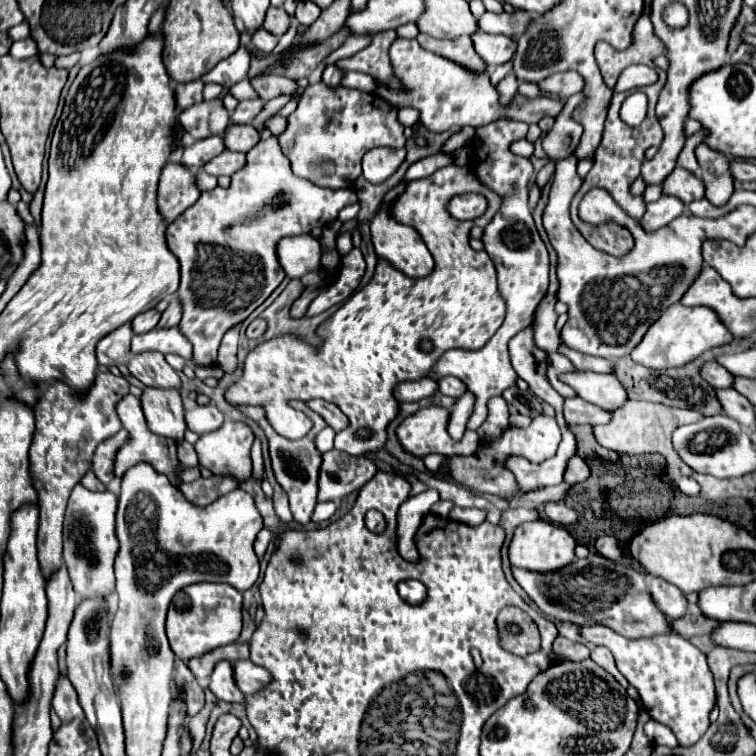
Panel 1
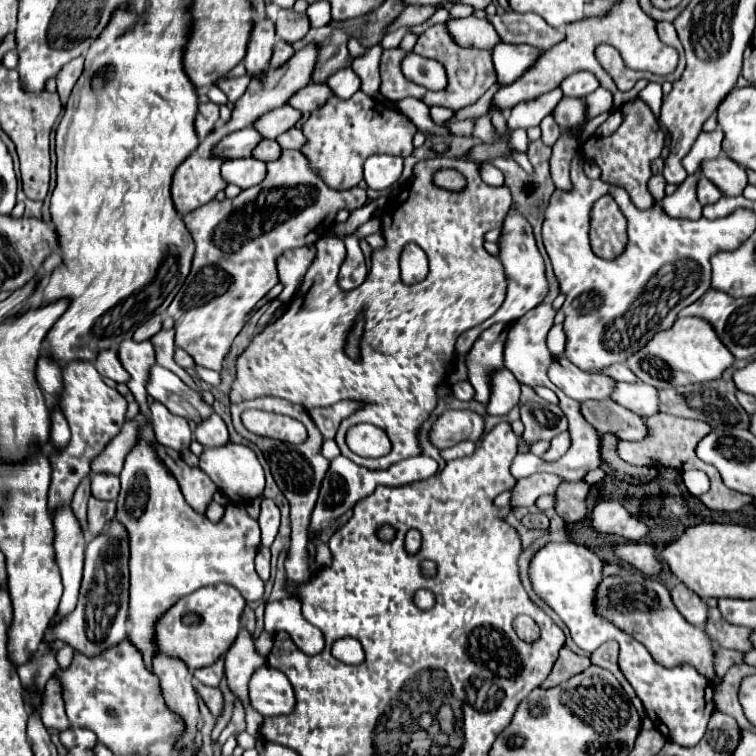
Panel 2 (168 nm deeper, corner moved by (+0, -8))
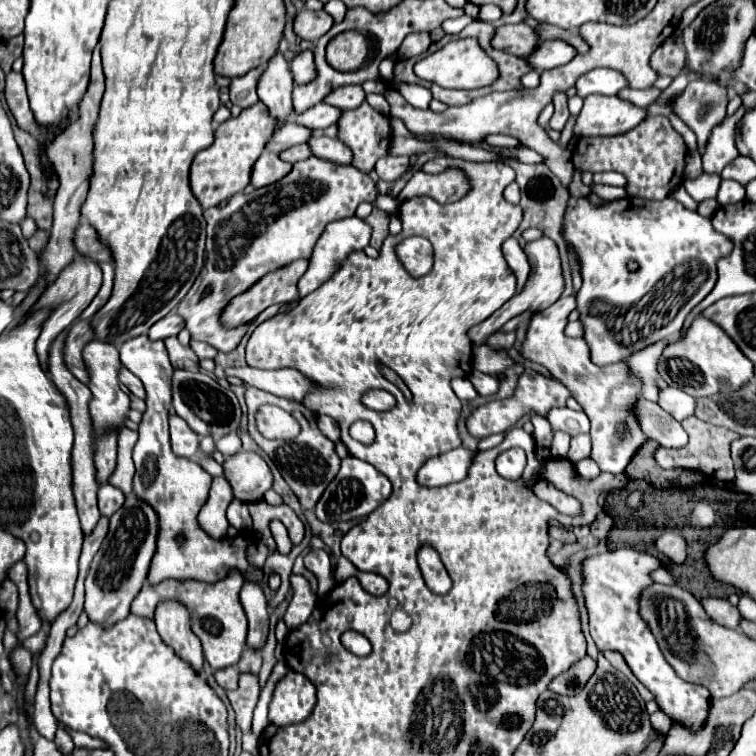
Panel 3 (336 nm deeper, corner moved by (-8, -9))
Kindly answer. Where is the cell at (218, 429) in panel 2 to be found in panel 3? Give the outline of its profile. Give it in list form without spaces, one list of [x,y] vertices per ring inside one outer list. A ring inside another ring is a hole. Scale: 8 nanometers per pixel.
[[[229,434],[229,436],[221,438],[221,440],[217,440],[215,444],[217,444],[217,450],[223,456],[233,456],[233,454],[237,454],[241,450],[241,440],[239,440],[237,434]]]

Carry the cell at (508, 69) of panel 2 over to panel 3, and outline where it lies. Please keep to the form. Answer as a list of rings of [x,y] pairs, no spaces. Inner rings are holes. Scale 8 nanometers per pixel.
[[[545,40],[541,48],[537,48],[537,52],[533,52],[533,56],[527,60],[537,70],[549,70],[555,66],[567,64],[575,56],[577,56],[577,50],[565,40]]]

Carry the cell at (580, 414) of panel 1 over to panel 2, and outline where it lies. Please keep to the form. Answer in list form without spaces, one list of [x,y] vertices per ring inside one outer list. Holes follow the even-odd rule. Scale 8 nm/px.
[[[611,399],[581,403],[581,415],[589,425],[597,427],[599,433],[613,433],[619,439],[635,441],[643,439],[647,433],[639,415],[635,415],[633,411],[625,411]]]

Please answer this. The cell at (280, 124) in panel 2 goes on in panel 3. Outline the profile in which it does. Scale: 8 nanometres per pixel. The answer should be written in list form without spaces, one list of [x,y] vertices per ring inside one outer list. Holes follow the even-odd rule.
[[[321,102],[321,104],[309,108],[309,112],[303,112],[301,116],[297,116],[297,124],[305,124],[307,128],[319,130],[319,128],[327,128],[327,126],[337,124],[341,114],[343,114],[341,108]]]

